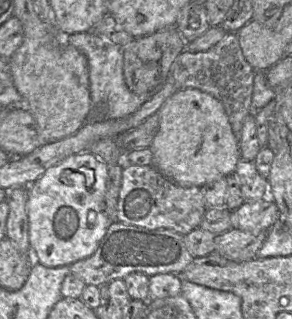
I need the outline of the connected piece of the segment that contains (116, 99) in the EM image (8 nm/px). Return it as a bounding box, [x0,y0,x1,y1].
[64,31,152,118]

